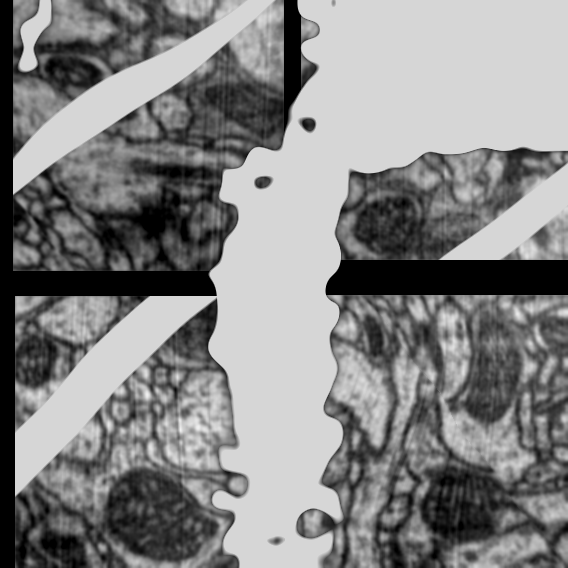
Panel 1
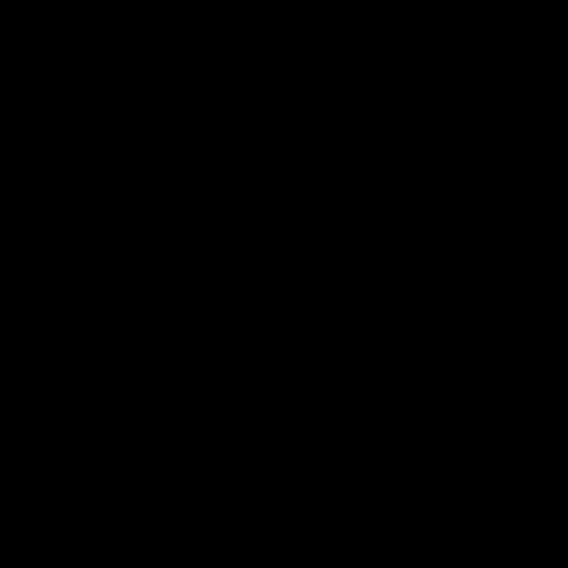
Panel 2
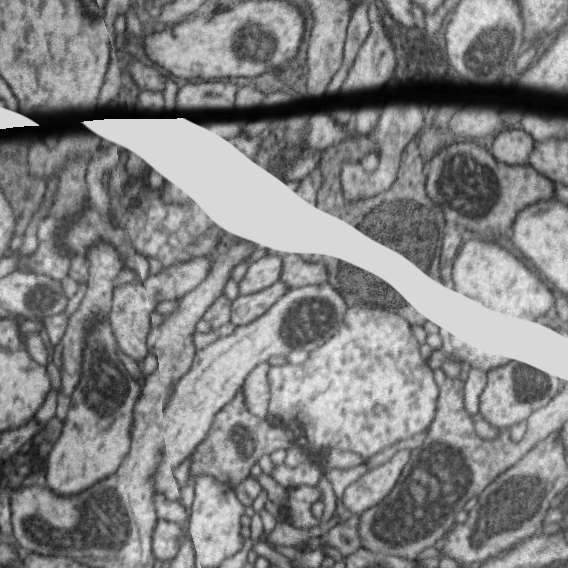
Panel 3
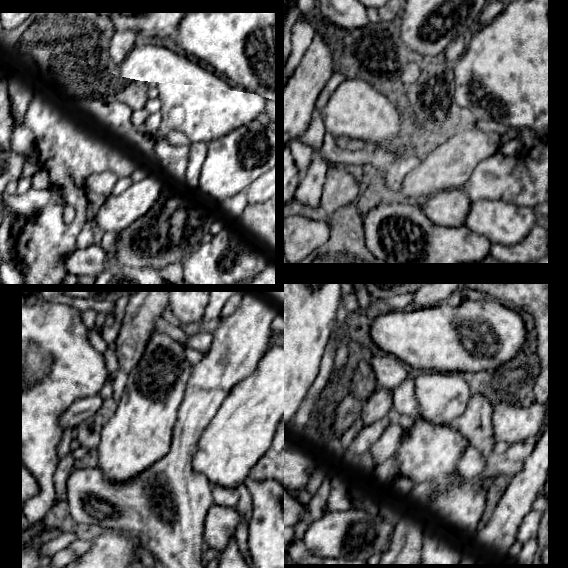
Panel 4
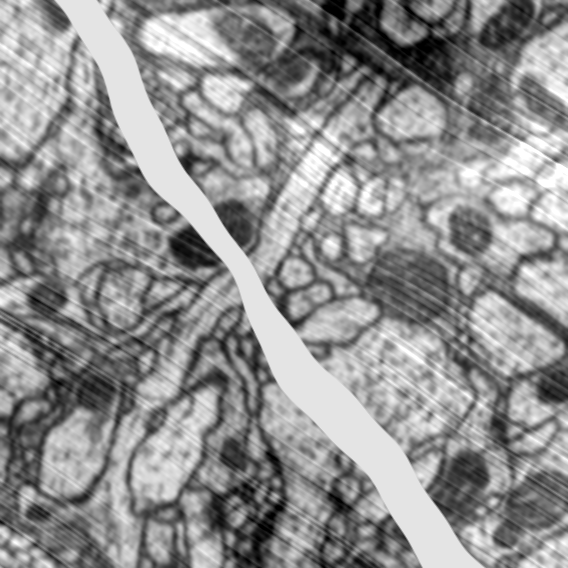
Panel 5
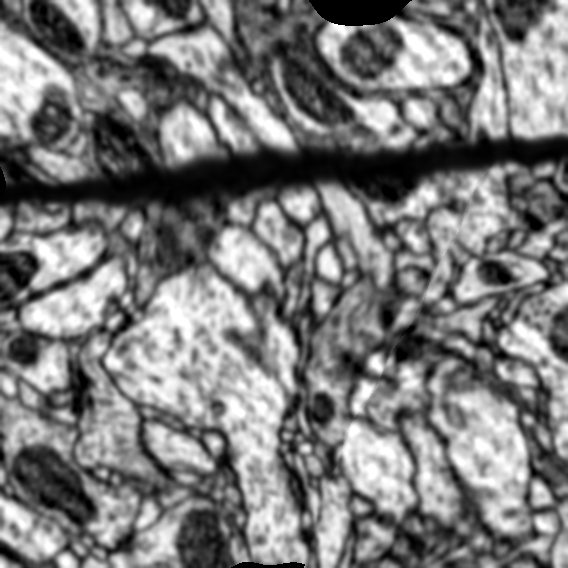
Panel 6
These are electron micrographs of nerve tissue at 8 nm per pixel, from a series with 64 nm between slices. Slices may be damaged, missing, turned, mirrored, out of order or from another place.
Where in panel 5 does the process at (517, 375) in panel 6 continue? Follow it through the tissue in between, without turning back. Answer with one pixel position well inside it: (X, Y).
(34, 410)

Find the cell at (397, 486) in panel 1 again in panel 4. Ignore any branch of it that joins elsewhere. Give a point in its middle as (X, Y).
(225, 497)

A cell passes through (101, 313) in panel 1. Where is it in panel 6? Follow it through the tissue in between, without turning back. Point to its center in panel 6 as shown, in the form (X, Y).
(70, 309)

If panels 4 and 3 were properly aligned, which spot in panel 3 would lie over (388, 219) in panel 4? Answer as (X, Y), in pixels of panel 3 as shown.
(447, 157)

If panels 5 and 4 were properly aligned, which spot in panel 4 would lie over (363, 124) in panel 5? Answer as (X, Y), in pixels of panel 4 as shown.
(305, 118)

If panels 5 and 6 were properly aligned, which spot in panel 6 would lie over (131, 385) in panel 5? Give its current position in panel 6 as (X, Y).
(405, 369)

